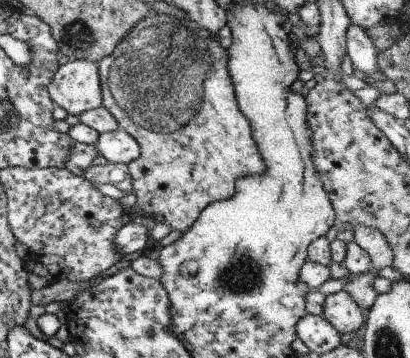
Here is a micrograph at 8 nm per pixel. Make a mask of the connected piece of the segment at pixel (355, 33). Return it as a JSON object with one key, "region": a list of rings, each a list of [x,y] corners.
{"region":[[[351,22],[346,30],[346,52],[353,67],[366,75],[379,71],[378,51],[368,32],[361,25]]]}

